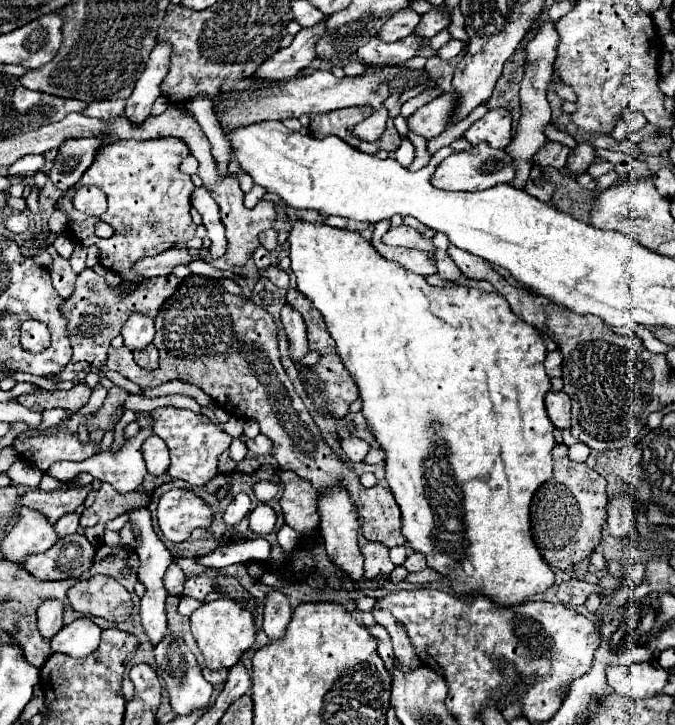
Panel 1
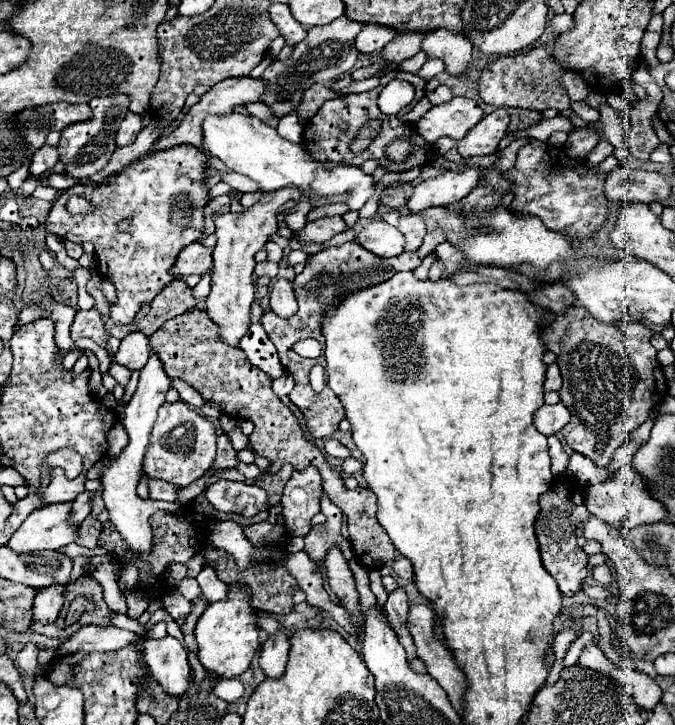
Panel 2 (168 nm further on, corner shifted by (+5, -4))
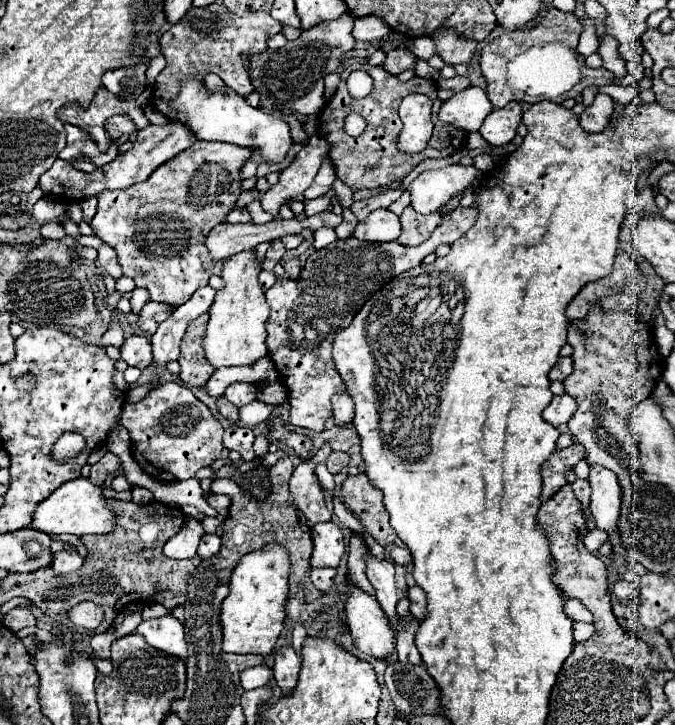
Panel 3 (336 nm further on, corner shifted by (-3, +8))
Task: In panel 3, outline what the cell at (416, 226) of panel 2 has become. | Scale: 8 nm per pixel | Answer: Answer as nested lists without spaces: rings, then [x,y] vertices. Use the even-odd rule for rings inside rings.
[[[407,206],[401,214],[401,226],[403,232],[399,236],[399,242],[405,246],[419,246],[425,242],[431,232],[435,230],[435,224],[439,224],[441,214],[431,212],[431,214],[419,214],[413,206]]]

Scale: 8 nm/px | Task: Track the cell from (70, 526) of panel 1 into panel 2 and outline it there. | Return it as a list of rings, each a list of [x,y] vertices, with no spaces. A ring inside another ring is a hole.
[[[83,492],[83,494],[77,496],[77,500],[73,500],[71,520],[73,520],[75,524],[81,524],[81,522],[87,518],[87,514],[91,512],[91,504],[89,504],[89,500],[91,500],[91,494],[89,494],[89,492]]]

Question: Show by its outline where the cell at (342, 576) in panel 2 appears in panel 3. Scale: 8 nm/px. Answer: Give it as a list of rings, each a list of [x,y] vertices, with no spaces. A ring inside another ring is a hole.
[[[351,582],[345,602],[347,624],[355,646],[373,658],[387,658],[395,646],[395,632],[387,624],[383,610],[373,594]]]

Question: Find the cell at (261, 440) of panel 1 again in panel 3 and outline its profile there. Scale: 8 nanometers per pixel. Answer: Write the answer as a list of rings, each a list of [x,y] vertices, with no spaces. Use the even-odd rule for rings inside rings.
[[[217,398],[217,408],[219,412],[231,422],[231,424],[237,424],[239,422],[239,408],[231,402],[227,402],[225,398]]]

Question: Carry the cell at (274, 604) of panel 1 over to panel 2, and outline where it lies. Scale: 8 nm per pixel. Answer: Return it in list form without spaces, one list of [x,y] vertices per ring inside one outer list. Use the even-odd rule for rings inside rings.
[[[283,632],[269,636],[267,642],[263,644],[259,664],[265,672],[265,678],[277,678],[285,672],[287,666],[287,656],[289,656],[289,640],[285,638]]]

